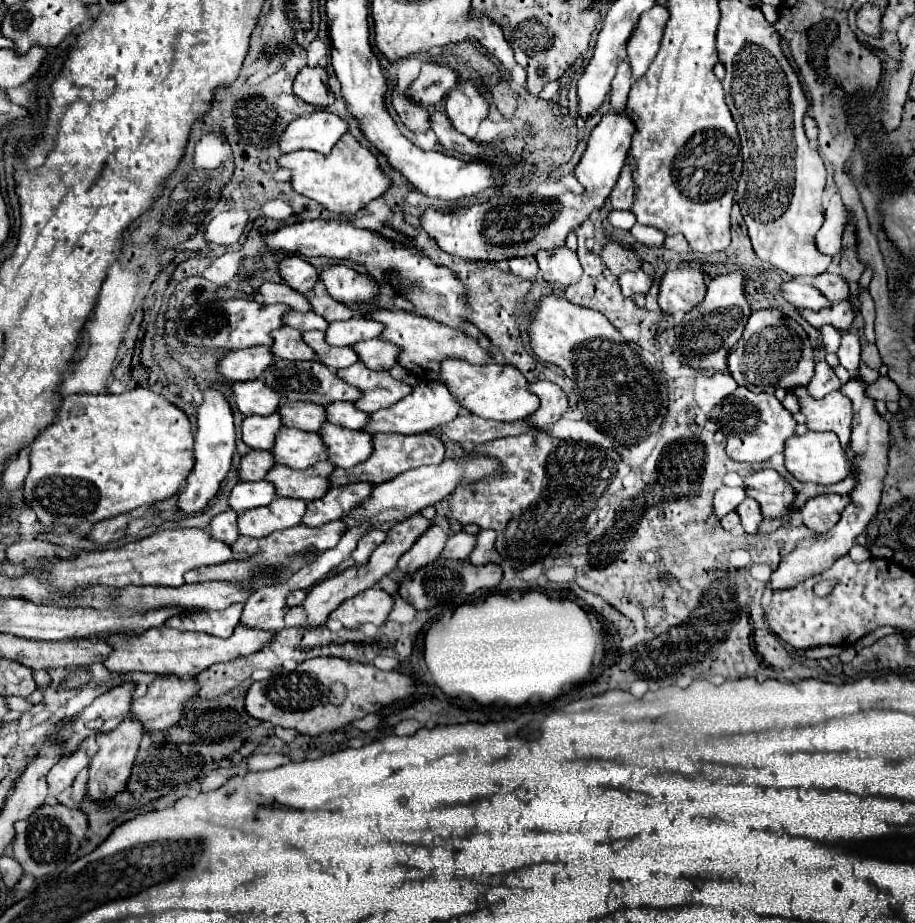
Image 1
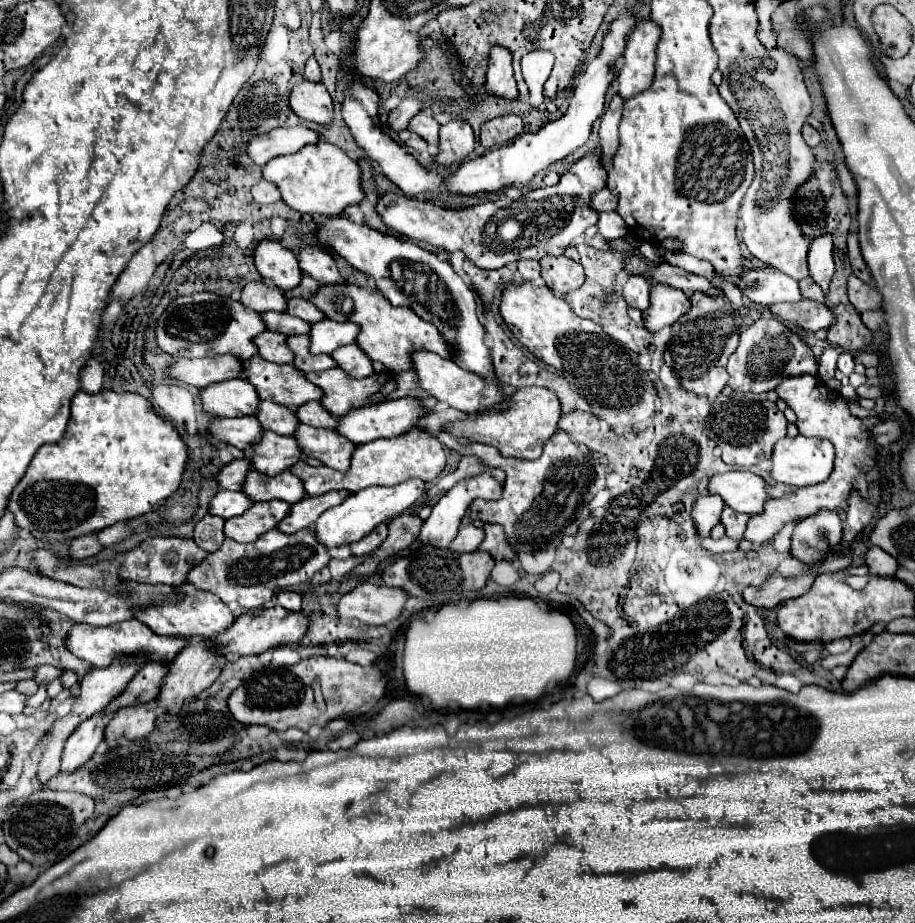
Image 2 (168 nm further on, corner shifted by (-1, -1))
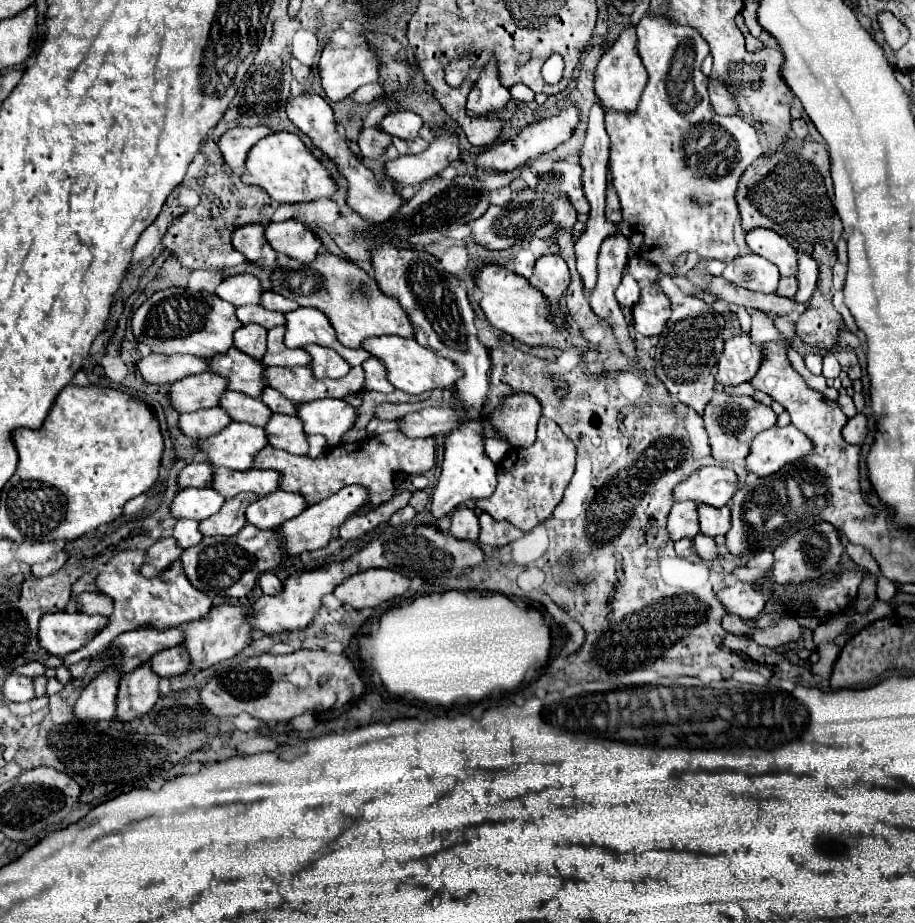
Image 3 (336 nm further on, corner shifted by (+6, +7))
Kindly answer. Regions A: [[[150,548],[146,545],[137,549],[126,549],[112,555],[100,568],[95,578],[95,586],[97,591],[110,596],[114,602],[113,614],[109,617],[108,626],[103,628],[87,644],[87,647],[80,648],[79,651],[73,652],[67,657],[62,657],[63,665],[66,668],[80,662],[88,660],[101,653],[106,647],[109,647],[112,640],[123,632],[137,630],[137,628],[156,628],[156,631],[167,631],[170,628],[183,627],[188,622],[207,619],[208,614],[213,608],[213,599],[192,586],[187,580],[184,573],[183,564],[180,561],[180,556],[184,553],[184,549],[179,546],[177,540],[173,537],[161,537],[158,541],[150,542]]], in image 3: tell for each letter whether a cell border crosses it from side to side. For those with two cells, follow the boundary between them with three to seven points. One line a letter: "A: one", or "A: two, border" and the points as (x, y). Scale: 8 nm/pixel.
A: two, border (144, 547), (144, 559), (139, 571), (145, 577), (158, 575), (176, 559), (179, 559)

